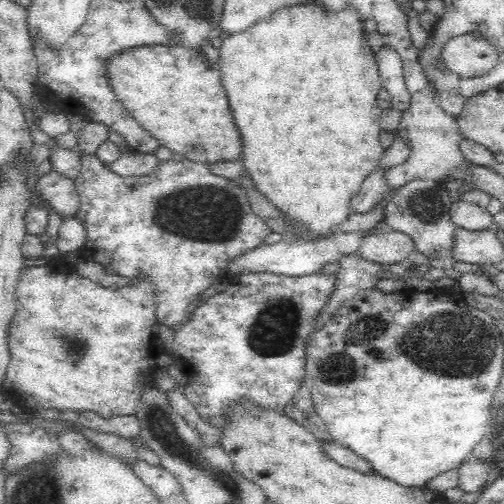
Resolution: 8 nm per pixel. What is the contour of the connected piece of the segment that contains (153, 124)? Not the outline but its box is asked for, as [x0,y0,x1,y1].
[107,45,243,164]

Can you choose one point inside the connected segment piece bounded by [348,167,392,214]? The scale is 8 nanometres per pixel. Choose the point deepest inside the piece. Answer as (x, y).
(374, 187)

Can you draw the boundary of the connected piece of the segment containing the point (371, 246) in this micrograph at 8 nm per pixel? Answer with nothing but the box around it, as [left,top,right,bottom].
[358,227,416,264]

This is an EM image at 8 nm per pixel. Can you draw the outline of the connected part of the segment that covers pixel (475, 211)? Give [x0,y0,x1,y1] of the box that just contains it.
[449,195,493,231]

